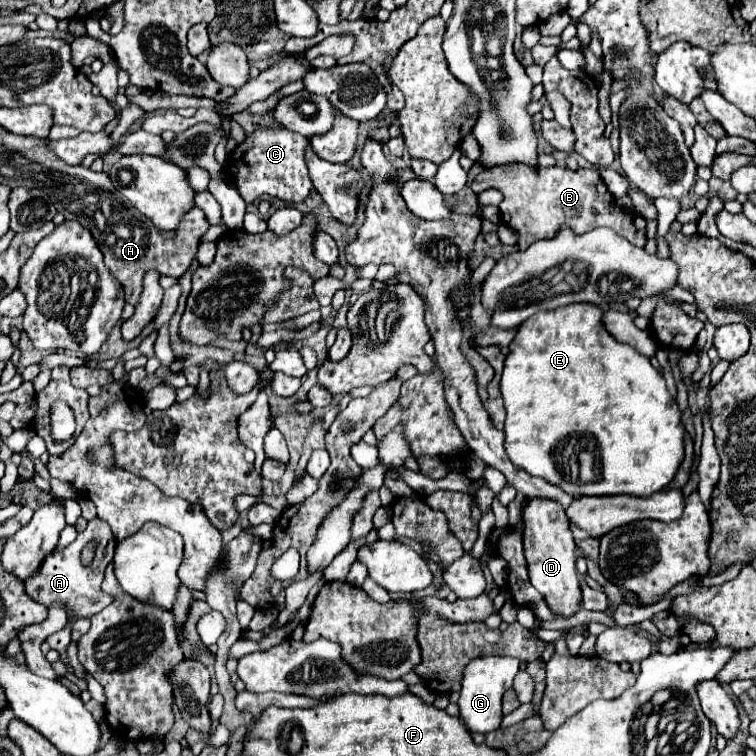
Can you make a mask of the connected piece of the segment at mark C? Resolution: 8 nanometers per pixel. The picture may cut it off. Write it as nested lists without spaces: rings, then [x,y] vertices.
[[[259,128],[253,134],[247,134],[245,140],[229,152],[227,158],[227,180],[235,184],[237,192],[247,204],[261,200],[263,196],[279,198],[283,202],[303,202],[311,190],[311,178],[307,170],[307,138],[287,128]]]

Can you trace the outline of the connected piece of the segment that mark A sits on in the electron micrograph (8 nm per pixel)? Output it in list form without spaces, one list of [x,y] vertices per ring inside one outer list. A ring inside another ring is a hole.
[[[93,518],[87,528],[83,532],[77,534],[75,542],[71,546],[67,546],[63,552],[51,552],[51,556],[47,556],[47,560],[43,562],[43,568],[31,576],[31,580],[27,580],[25,584],[25,592],[41,606],[49,608],[53,604],[61,604],[65,606],[67,610],[67,616],[79,620],[79,618],[91,618],[95,616],[97,612],[101,612],[105,606],[109,606],[115,598],[113,596],[105,596],[105,592],[101,590],[101,582],[105,578],[105,568],[107,564],[111,562],[113,558],[113,550],[115,550],[115,536],[109,528],[109,524],[101,518]],[[97,538],[99,540],[99,546],[97,546],[97,552],[95,552],[95,560],[89,568],[85,568],[81,562],[79,562],[79,554],[83,550],[83,546]]]

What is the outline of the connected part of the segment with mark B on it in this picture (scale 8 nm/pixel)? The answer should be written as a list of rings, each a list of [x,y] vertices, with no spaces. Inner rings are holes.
[[[505,166],[483,170],[471,184],[475,194],[481,194],[487,188],[495,188],[503,194],[499,204],[501,220],[511,230],[519,234],[517,248],[523,252],[537,240],[553,238],[559,232],[561,224],[569,224],[575,234],[585,234],[599,226],[609,226],[631,244],[643,248],[647,244],[647,222],[637,212],[625,212],[615,206],[615,200],[607,186],[603,184],[597,170],[569,170],[569,168],[539,168],[539,166]]]

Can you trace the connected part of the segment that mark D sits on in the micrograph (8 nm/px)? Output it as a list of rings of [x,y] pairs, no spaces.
[[[527,500],[523,508],[523,520],[525,520],[523,544],[531,584],[541,592],[553,614],[563,618],[575,616],[581,606],[581,588],[575,570],[577,546],[569,530],[569,518],[565,514],[565,508],[559,508],[559,504],[555,504],[553,500]]]

